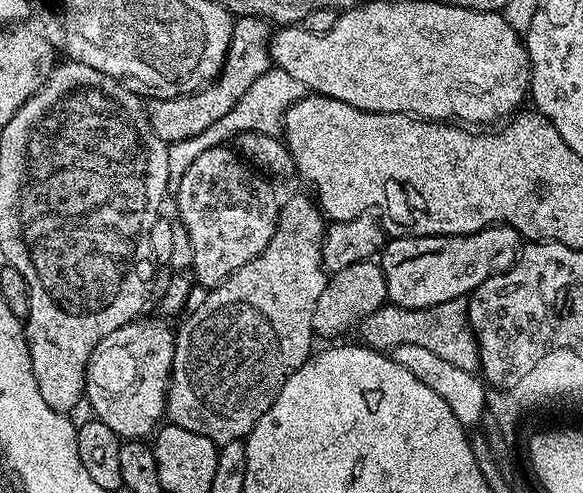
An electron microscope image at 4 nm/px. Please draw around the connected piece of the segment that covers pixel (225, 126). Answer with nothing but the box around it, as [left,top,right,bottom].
[168,66,308,185]

